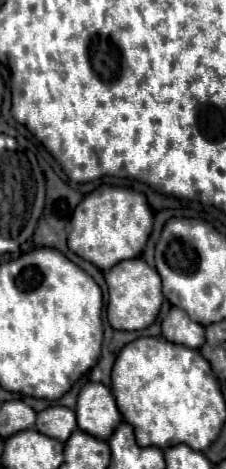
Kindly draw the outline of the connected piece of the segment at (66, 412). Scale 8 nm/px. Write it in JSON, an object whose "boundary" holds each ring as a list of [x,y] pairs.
{"boundary":[[[50,406],[42,410],[36,418],[36,430],[48,438],[56,438],[66,442],[70,434],[76,430],[76,414],[66,406]]]}

